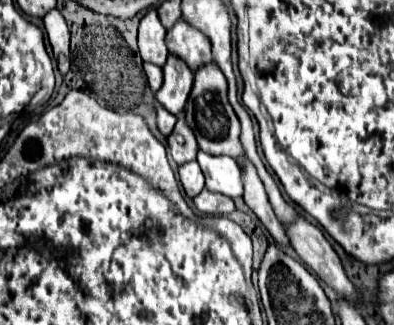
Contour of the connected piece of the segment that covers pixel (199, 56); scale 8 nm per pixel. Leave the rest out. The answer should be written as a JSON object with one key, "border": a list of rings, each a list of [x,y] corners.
{"border":[[[179,19],[167,31],[165,41],[167,41],[169,53],[181,57],[193,71],[197,71],[201,65],[205,65],[213,59],[209,37],[203,31],[195,29],[185,19]]]}

